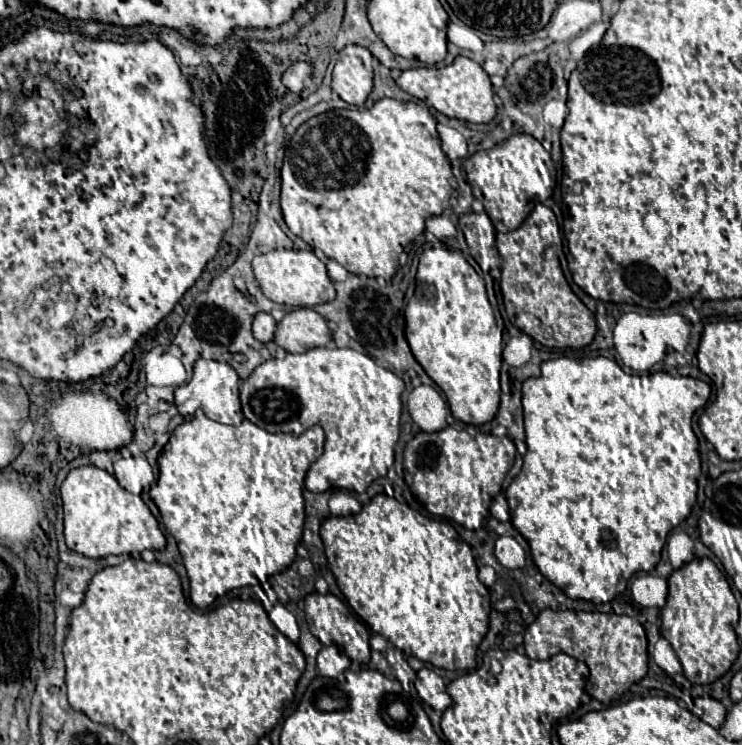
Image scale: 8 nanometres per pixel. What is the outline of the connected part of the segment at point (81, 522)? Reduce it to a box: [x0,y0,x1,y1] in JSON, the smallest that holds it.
[61,465,165,559]

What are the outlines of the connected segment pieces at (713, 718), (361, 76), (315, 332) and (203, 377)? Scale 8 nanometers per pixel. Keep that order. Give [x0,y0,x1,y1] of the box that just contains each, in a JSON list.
[[693,696,725,729],[333,45,373,107],[273,307,331,353],[175,359,243,425]]

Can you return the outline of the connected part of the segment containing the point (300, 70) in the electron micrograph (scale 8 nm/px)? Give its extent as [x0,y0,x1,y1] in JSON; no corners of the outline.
[283,63,311,93]

